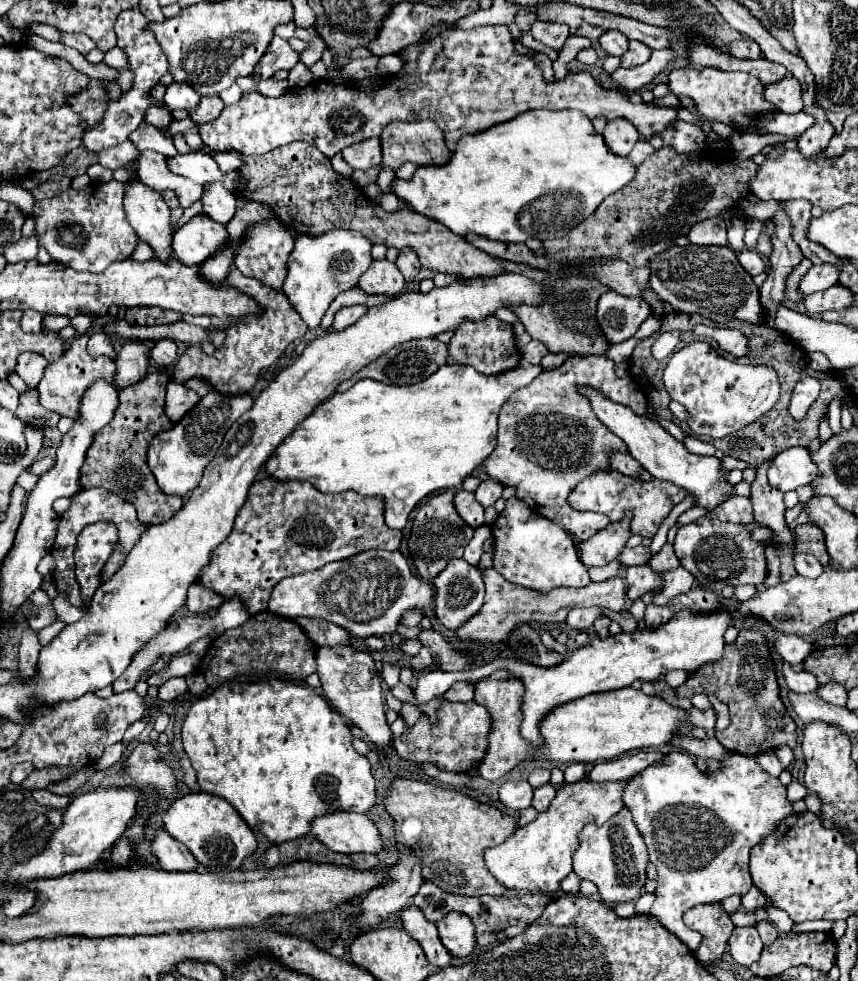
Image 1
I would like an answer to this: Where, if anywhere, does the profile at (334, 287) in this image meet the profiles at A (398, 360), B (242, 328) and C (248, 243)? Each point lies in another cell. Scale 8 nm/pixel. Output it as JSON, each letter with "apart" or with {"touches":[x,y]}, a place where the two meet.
{"A":"apart","B":{"touches":[295,309]},"C":{"touches":[285,262]}}

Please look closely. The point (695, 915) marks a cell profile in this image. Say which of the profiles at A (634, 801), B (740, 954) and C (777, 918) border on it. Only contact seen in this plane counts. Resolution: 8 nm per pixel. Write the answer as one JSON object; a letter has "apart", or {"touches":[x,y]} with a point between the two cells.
{"A":{"touches":[690,927]},"B":{"touches":[729,936]},"C":"apart"}

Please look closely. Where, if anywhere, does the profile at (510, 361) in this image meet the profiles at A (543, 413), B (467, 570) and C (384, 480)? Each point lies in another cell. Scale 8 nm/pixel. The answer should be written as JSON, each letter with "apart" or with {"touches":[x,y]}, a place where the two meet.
{"A":"apart","B":"apart","C":{"touches":[482,373]}}

